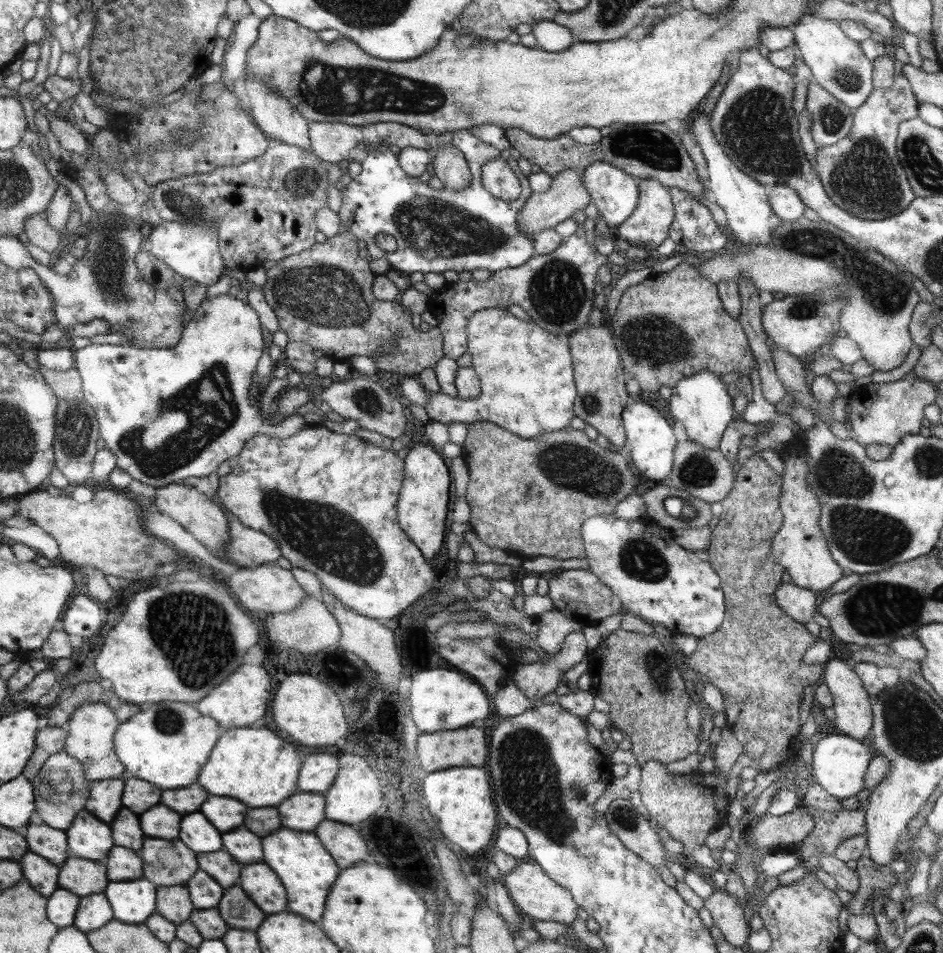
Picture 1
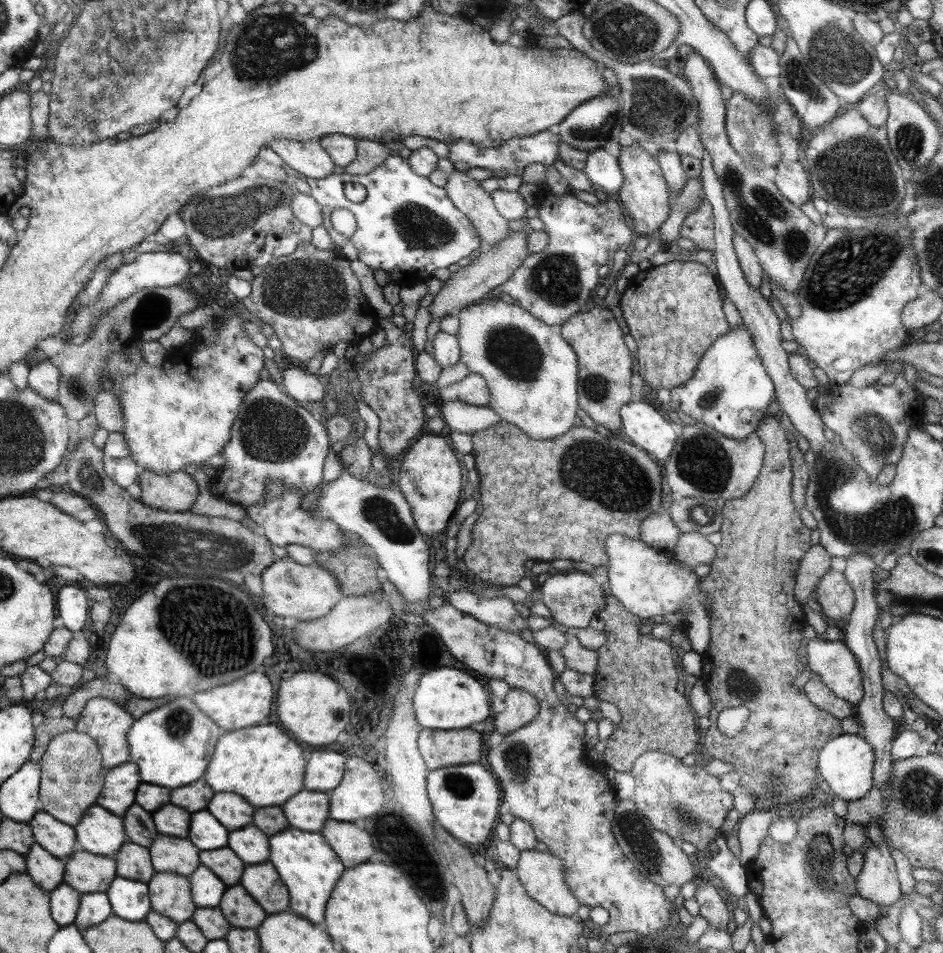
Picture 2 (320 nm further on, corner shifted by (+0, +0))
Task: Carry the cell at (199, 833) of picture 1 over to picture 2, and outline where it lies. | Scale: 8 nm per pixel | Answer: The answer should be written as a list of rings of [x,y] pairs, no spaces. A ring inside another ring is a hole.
[[[205,810],[193,814],[193,828],[189,828],[187,840],[193,840],[201,850],[215,850],[227,844],[227,830]]]

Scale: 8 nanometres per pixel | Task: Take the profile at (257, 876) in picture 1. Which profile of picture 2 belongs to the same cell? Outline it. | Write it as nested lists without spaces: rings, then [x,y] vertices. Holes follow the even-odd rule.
[[[253,864],[245,868],[245,876],[241,876],[241,886],[243,884],[253,892],[253,900],[269,914],[283,912],[289,906],[287,890],[271,864]]]

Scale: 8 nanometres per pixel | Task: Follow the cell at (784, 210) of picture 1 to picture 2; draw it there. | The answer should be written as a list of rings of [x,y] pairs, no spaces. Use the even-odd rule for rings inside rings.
[[[780,158],[774,164],[776,175],[773,183],[781,194],[794,205],[803,204],[811,199],[811,184],[808,180],[808,172],[805,172],[799,162],[791,162]]]

